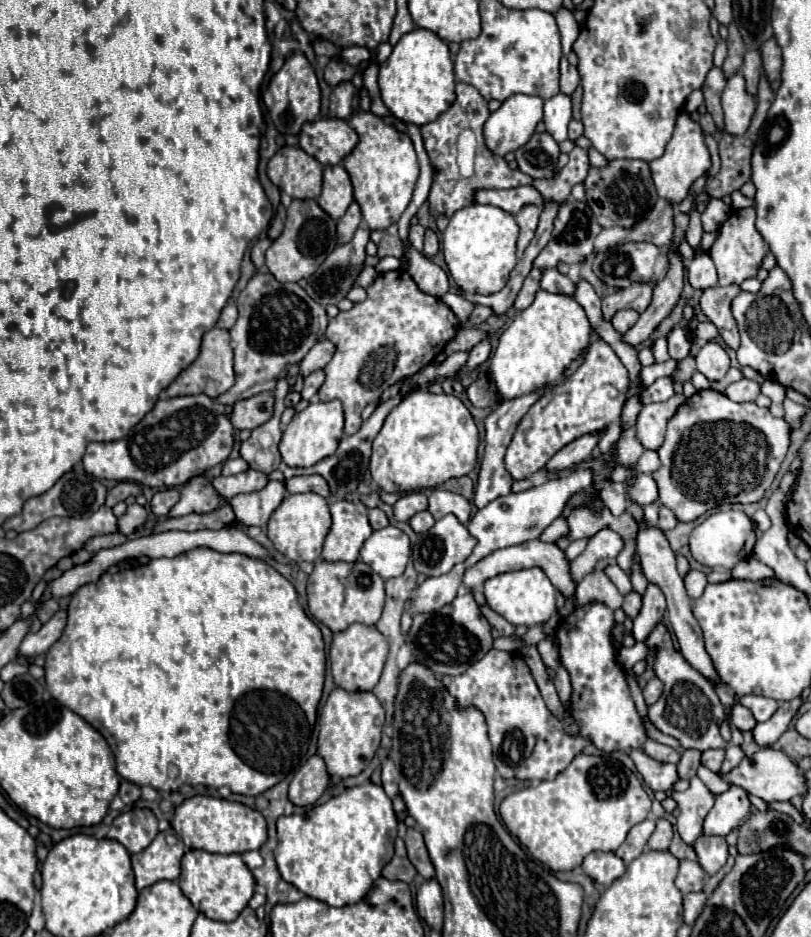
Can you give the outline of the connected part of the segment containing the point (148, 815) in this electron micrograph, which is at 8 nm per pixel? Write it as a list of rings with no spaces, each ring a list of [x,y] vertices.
[[[133,807],[115,817],[107,837],[119,841],[129,853],[139,853],[155,839],[157,833],[159,829],[155,815],[149,809]]]

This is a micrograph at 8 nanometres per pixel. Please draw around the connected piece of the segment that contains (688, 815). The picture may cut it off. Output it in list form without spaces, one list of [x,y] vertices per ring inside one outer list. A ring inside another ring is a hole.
[[[695,777],[685,793],[673,793],[671,797],[677,801],[681,811],[677,817],[677,831],[685,843],[693,845],[703,831],[703,821],[715,803],[715,795],[699,777]]]

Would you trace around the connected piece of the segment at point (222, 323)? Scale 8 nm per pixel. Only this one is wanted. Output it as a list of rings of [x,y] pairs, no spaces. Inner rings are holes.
[[[225,305],[221,311],[221,317],[217,321],[217,327],[221,329],[231,329],[237,321],[237,307],[235,305]]]

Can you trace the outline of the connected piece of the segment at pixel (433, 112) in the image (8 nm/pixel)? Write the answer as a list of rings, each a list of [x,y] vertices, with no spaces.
[[[413,29],[403,35],[393,47],[391,57],[381,63],[379,89],[385,107],[395,119],[419,127],[437,119],[455,99],[455,73],[447,43],[427,29]]]

